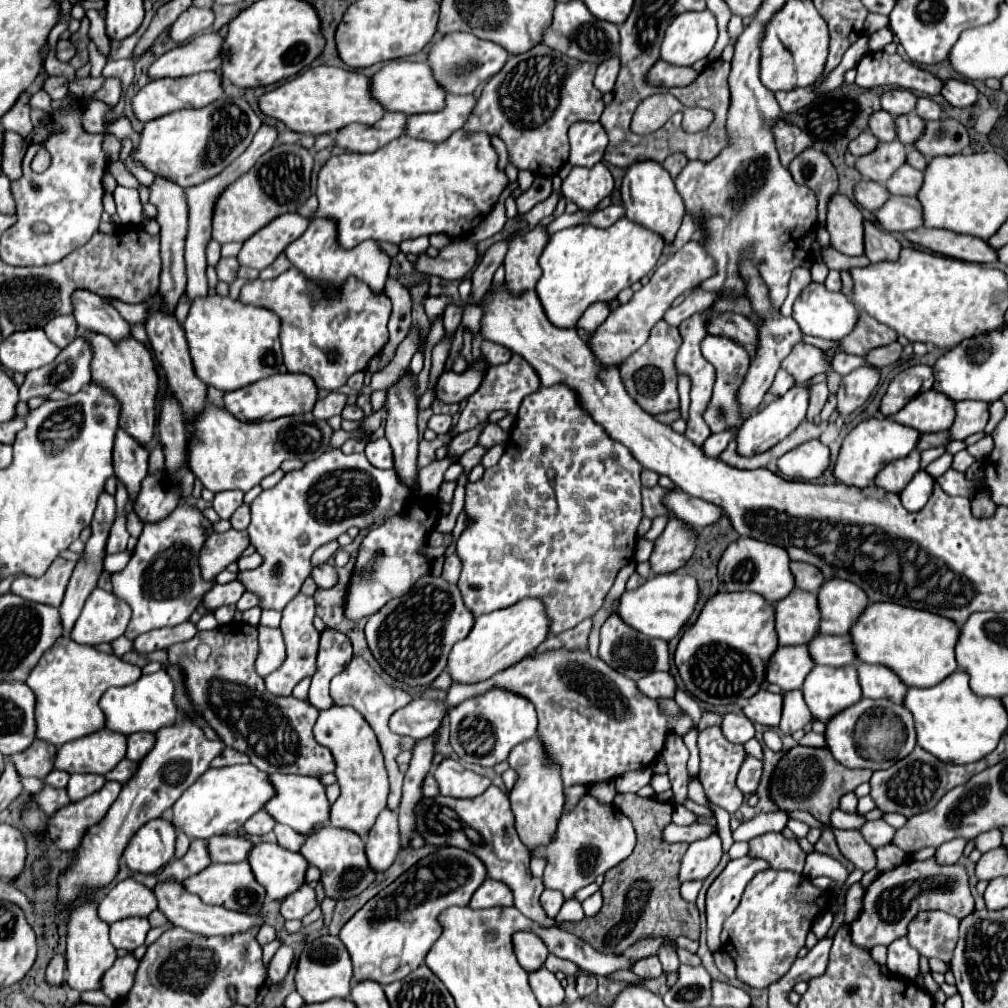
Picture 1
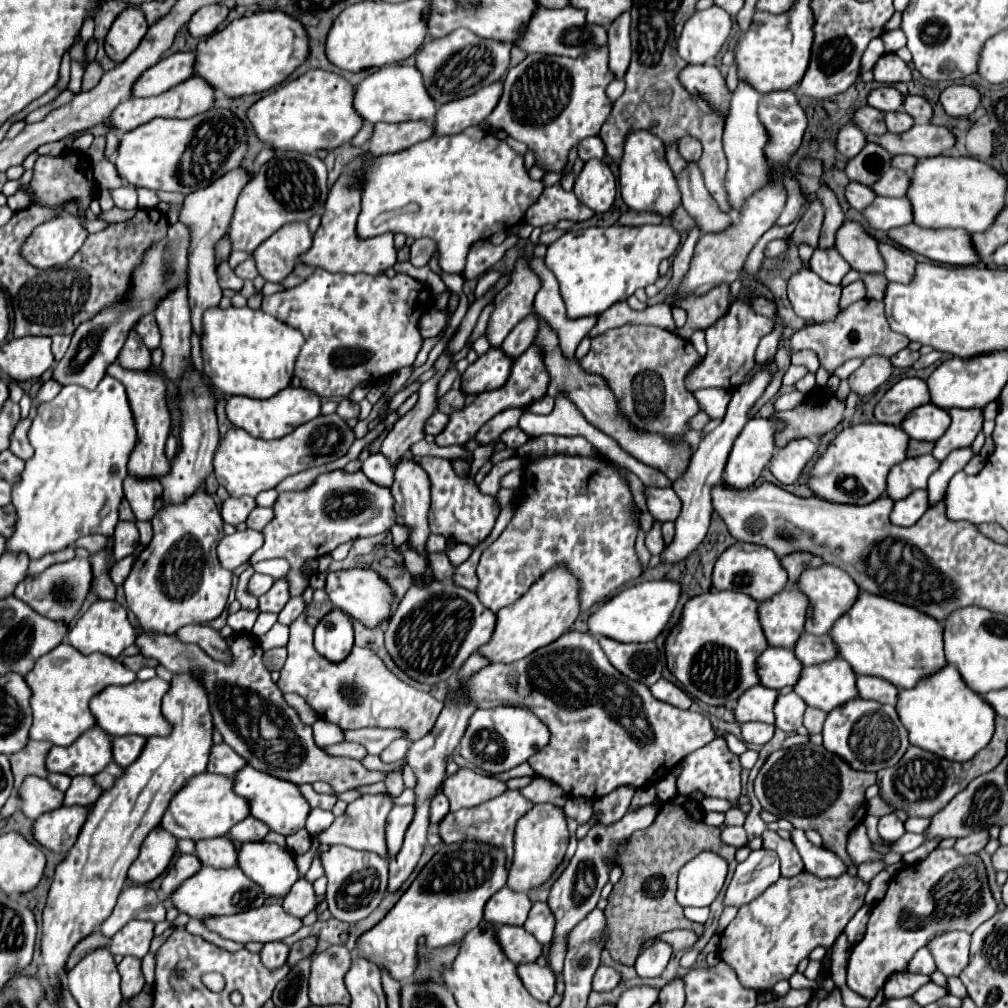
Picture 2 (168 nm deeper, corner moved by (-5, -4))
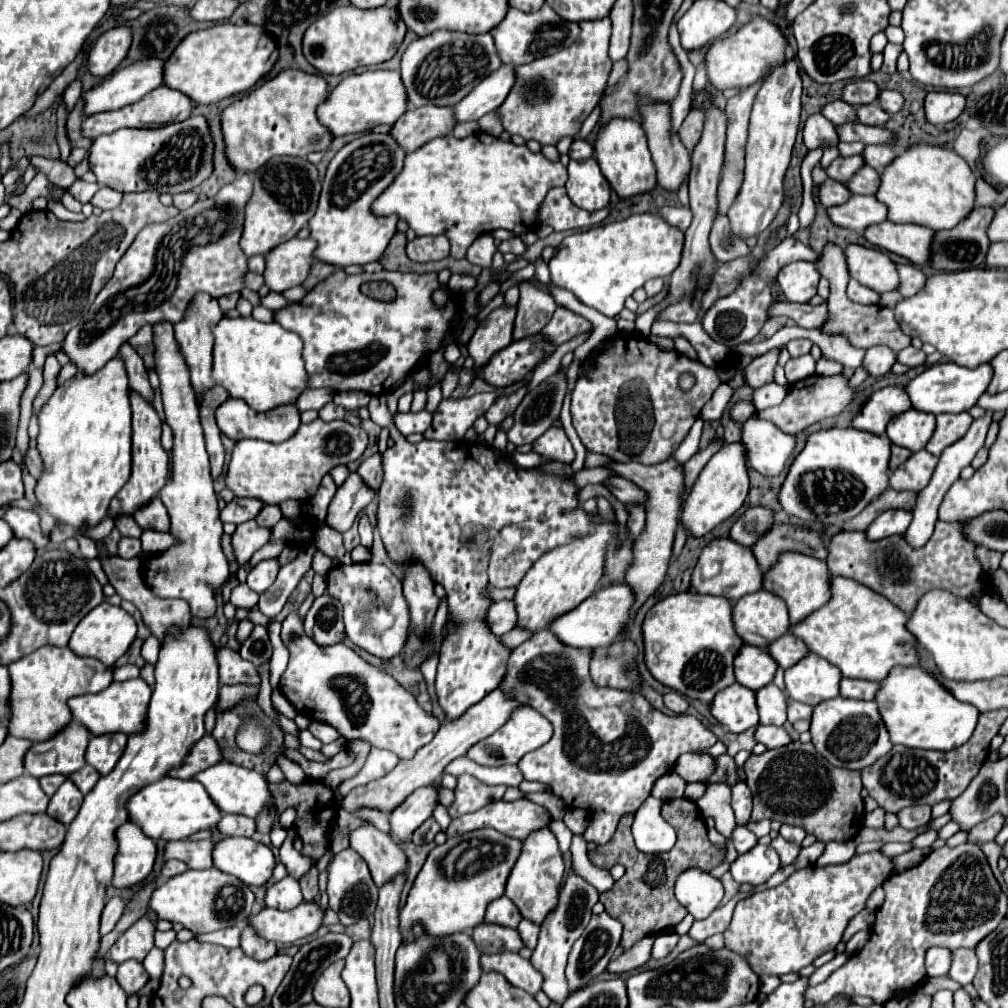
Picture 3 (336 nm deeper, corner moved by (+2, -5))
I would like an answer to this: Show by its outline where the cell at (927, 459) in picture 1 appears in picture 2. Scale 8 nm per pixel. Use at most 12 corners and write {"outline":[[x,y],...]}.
{"outline":[[952,408],[952,424],[936,440],[932,456],[942,462],[970,446],[982,430],[980,408]]}

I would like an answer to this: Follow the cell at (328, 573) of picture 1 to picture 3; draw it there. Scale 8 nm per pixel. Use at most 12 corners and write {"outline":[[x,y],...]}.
{"outline":[[377,563],[337,565],[327,593],[345,633],[391,661],[409,637],[403,583]]}

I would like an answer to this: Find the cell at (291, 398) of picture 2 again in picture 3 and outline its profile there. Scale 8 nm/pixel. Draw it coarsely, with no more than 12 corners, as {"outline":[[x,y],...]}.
{"outline":[[219,405],[215,421],[233,441],[287,441],[301,425],[295,405],[257,413]]}

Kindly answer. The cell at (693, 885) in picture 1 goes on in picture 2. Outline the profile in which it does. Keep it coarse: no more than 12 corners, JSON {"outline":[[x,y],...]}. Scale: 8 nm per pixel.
{"outline":[[684,908],[688,920],[704,924],[708,908]]}

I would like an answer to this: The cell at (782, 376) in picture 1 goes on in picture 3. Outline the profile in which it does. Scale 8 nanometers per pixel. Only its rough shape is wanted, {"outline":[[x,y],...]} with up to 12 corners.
{"outline":[[811,355],[789,359],[785,377],[797,383],[815,373]]}

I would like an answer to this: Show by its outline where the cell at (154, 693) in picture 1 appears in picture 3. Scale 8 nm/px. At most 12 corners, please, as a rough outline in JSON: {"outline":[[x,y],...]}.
{"outline":[[113,681],[67,701],[91,735],[139,733],[151,687]]}

